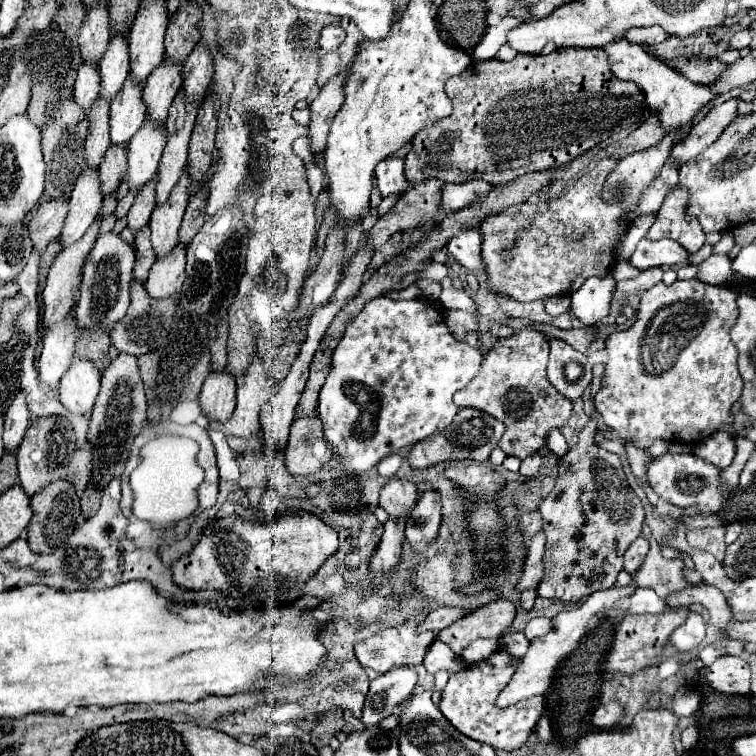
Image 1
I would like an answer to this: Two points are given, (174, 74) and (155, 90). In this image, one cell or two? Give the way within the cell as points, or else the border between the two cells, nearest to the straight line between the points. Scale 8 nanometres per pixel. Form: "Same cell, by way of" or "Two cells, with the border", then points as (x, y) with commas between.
Same cell, by way of (165, 81)

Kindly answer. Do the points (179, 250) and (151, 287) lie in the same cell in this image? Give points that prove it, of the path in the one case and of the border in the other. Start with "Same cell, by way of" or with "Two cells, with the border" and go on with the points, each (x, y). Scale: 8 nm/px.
Same cell, by way of (168, 267)

